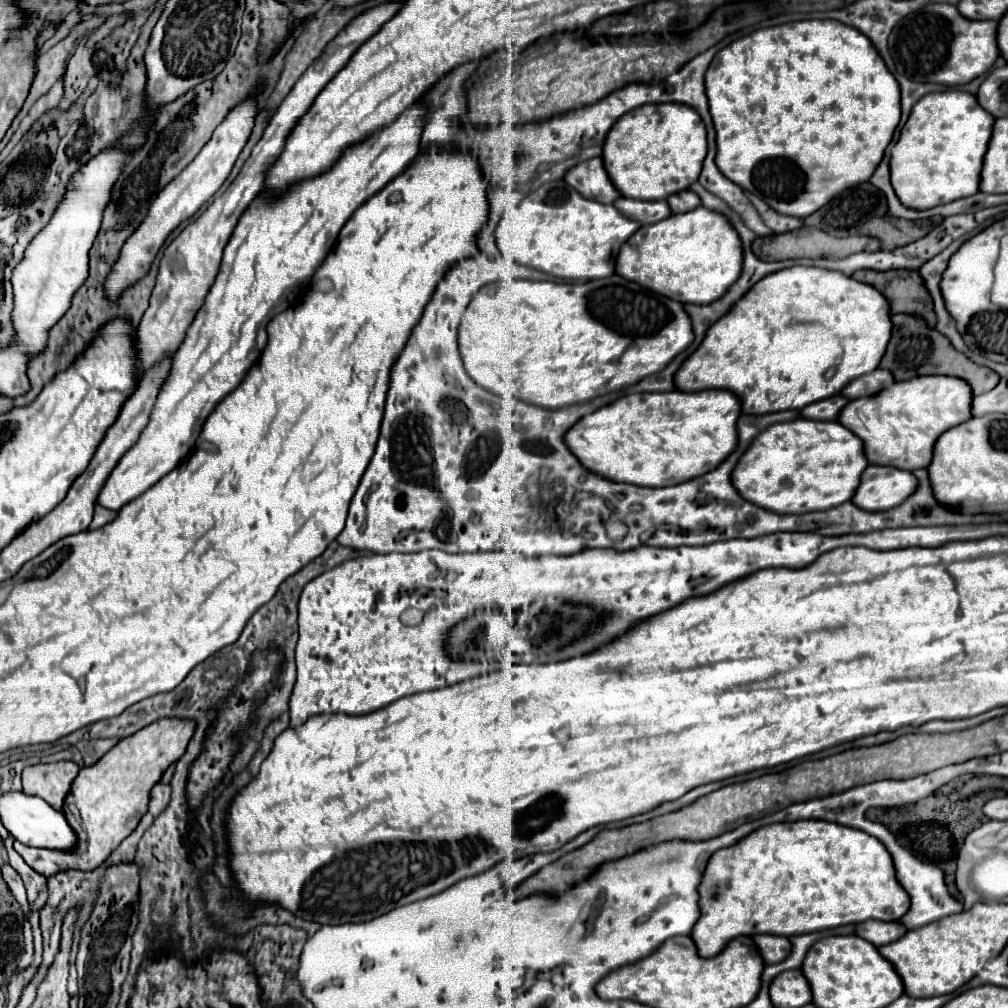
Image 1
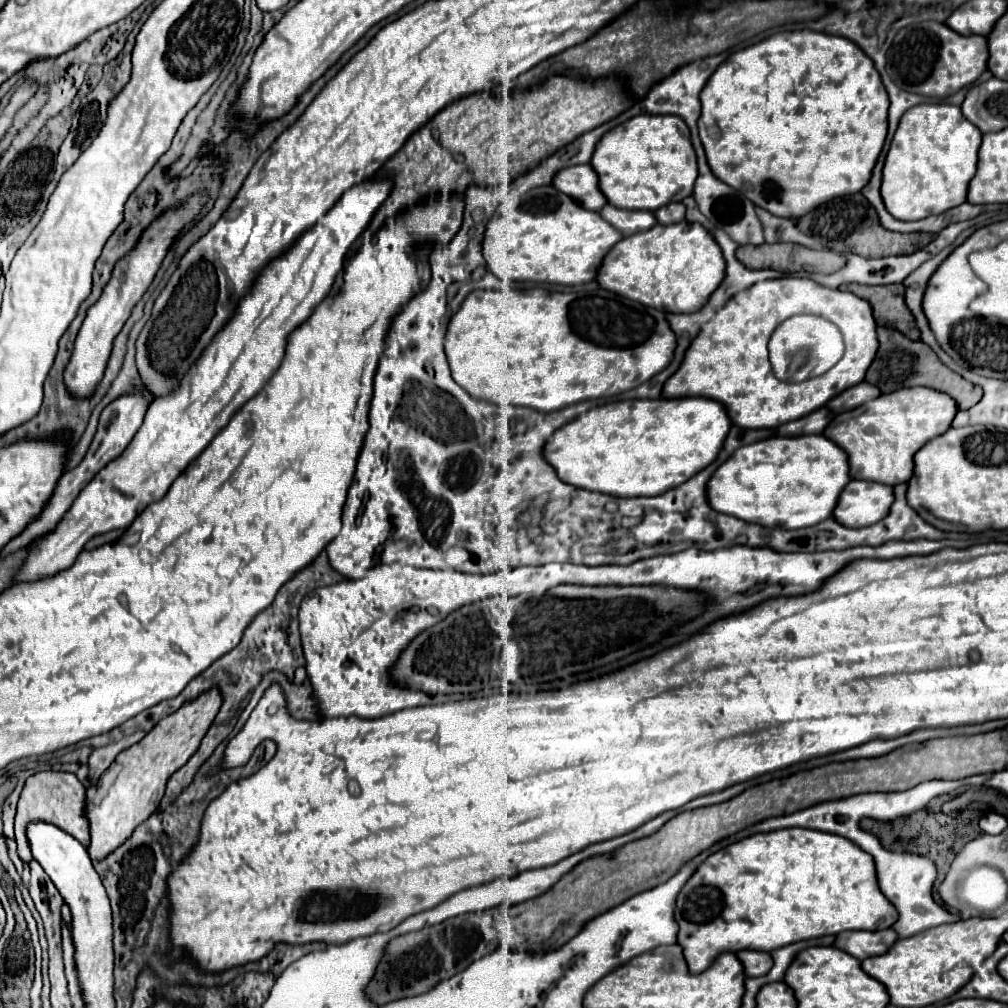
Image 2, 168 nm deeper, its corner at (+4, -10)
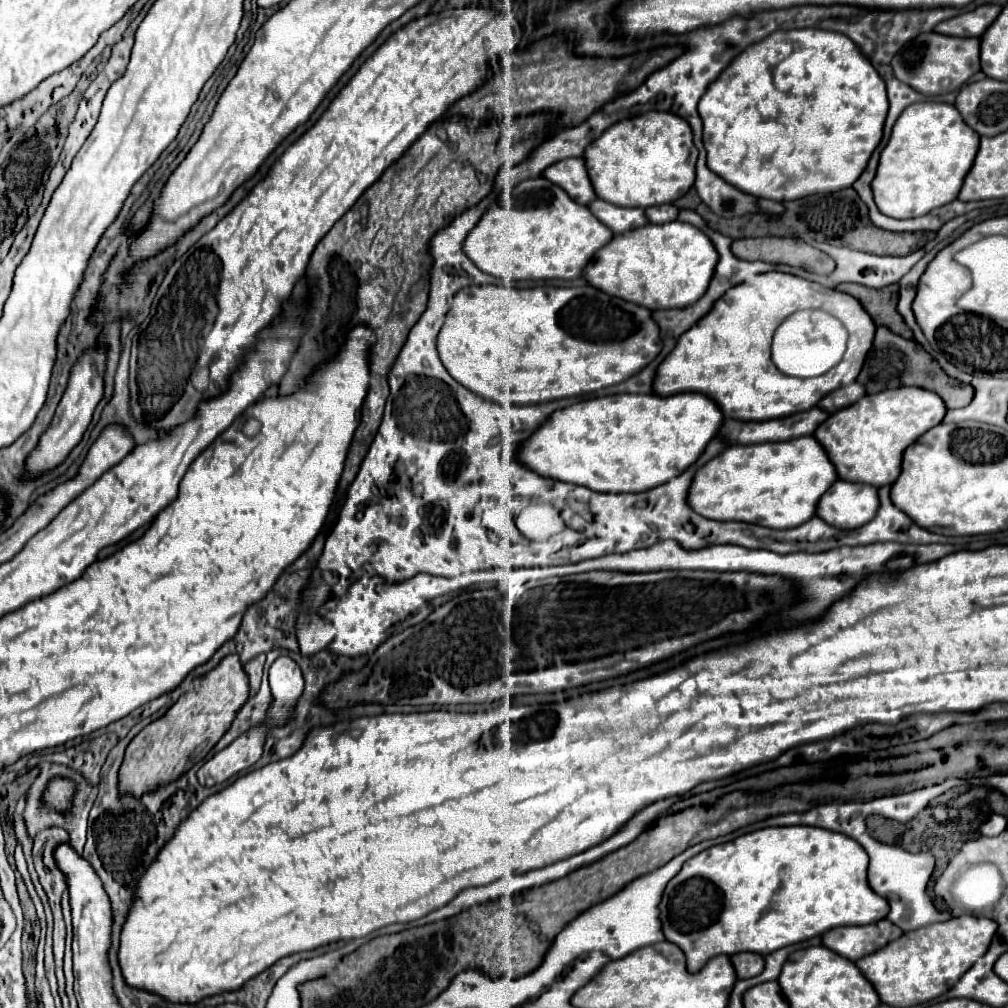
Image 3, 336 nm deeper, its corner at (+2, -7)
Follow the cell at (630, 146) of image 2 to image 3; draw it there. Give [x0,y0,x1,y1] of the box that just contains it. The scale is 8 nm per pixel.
[583,112,697,208]

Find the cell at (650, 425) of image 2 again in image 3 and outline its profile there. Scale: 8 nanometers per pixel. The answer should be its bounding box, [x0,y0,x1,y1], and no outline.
[517,392,723,492]

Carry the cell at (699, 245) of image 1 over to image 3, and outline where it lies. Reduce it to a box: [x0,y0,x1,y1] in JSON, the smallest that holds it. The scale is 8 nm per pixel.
[585,222,717,310]

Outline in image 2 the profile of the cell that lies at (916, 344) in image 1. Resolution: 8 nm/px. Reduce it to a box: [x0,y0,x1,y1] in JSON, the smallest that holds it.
[865,327,983,409]

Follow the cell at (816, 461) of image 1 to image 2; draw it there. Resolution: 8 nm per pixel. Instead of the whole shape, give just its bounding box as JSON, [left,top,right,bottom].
[707,435,849,529]

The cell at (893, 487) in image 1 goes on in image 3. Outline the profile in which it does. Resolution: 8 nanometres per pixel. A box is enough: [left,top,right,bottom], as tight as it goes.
[817,480,877,528]

